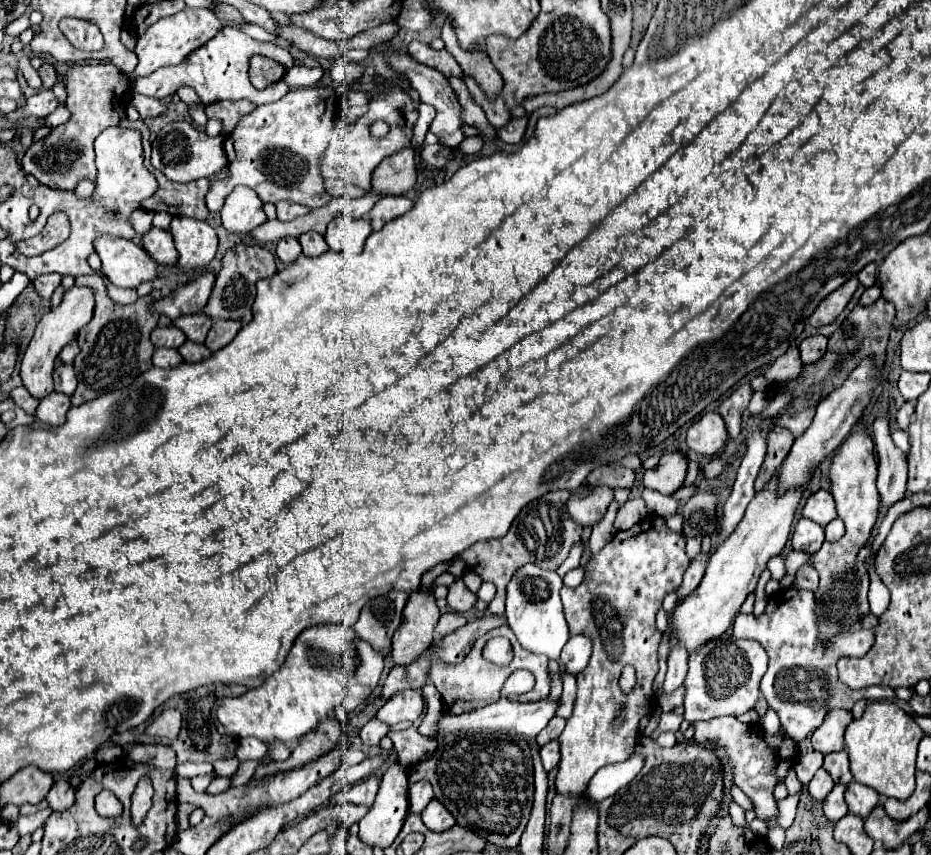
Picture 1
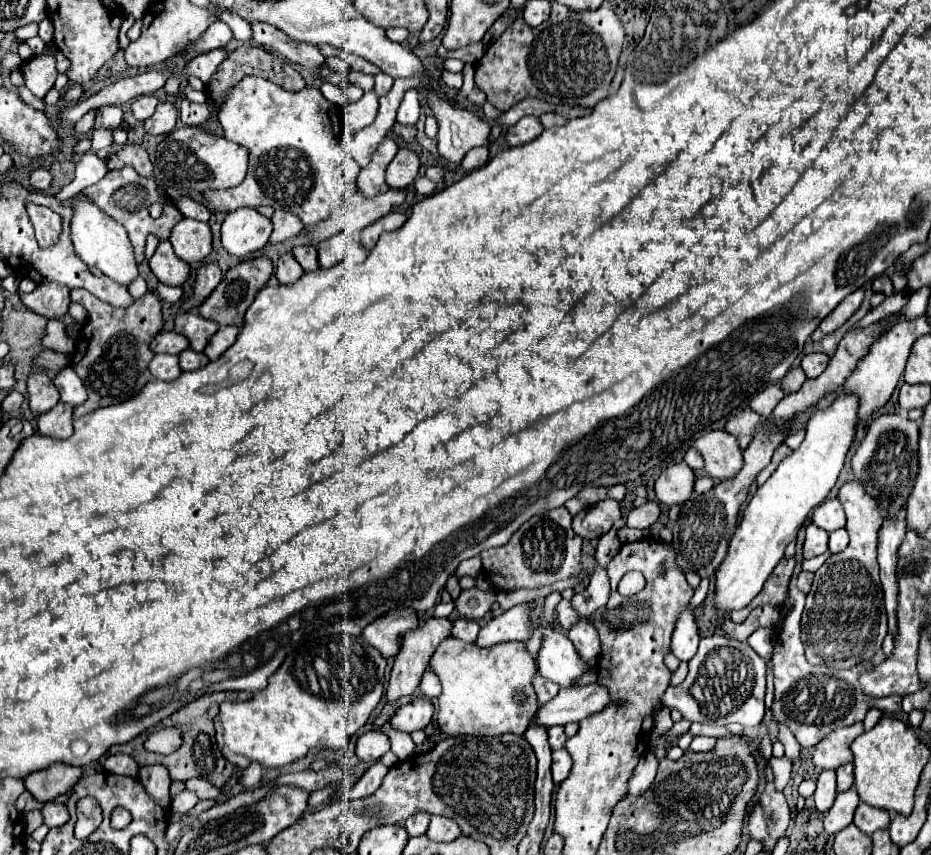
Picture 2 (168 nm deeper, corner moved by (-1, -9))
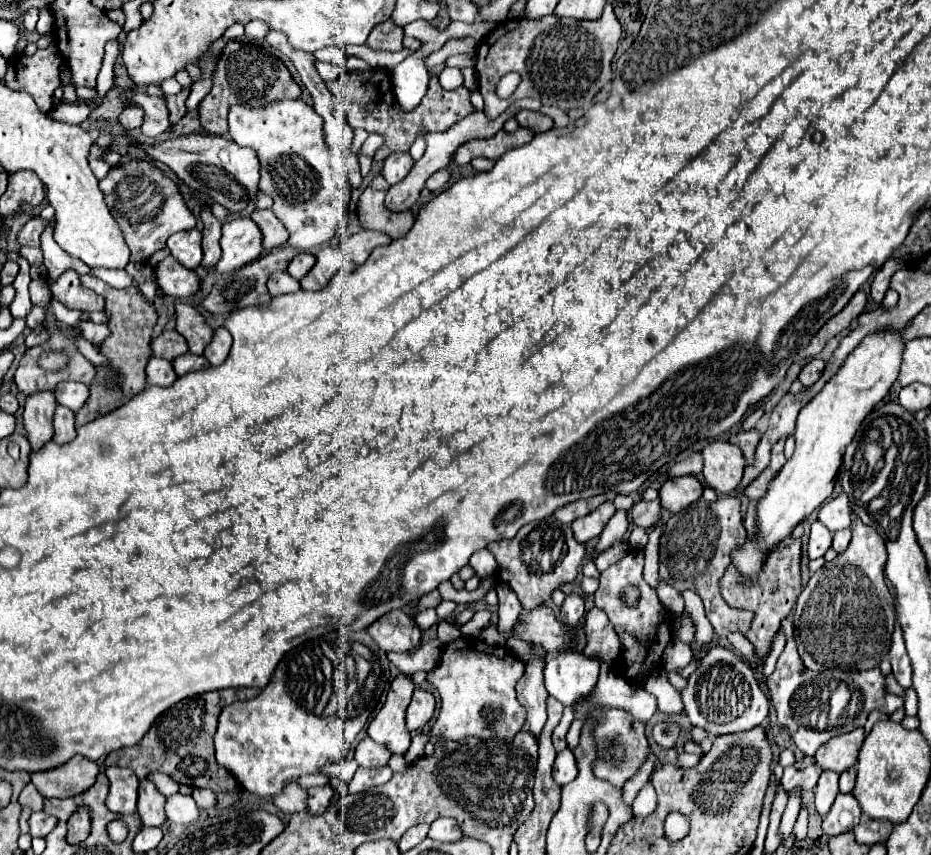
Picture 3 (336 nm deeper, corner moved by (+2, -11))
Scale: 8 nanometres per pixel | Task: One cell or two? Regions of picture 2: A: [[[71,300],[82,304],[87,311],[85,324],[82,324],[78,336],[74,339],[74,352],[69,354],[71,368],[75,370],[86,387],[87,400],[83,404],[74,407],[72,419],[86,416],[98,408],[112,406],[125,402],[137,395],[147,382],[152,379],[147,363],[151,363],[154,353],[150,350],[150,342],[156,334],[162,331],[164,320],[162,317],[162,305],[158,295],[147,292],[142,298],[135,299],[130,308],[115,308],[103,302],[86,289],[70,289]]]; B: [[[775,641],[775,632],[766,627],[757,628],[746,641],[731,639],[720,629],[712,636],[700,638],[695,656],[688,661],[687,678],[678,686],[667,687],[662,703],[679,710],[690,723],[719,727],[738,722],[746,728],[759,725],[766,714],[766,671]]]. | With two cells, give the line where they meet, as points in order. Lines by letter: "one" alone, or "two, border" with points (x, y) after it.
A: one
B: two, border (746, 641), (756, 652), (766, 663)

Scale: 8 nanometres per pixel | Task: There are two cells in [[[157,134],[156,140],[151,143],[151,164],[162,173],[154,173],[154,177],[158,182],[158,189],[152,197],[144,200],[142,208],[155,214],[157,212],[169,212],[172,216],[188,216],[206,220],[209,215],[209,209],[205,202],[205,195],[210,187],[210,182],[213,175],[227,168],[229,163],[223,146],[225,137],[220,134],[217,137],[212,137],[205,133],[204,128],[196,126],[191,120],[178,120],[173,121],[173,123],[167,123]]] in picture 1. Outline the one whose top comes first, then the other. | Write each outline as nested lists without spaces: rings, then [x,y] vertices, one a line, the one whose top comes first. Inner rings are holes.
[[[178,120],[173,121],[173,123],[167,123],[157,134],[156,140],[151,143],[151,164],[158,171],[162,171],[162,174],[170,179],[170,181],[174,181],[175,183],[188,183],[204,177],[211,177],[212,179],[214,174],[219,173],[228,166],[229,162],[225,147],[223,146],[225,137],[220,134],[217,137],[208,135],[205,133],[204,128],[196,126],[191,120]]]
[[[154,173],[158,182],[156,193],[145,199],[142,208],[150,212],[169,212],[172,216],[188,216],[206,220],[209,209],[205,195],[210,187],[211,177],[204,177],[188,183],[175,183],[162,173]]]

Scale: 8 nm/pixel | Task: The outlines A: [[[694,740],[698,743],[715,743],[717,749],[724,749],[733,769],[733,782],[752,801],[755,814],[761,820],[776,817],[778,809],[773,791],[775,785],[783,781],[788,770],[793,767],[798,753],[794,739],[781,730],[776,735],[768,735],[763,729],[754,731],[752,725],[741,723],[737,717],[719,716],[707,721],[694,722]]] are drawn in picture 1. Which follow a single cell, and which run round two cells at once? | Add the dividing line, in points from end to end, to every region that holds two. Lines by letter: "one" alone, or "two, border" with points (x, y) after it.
A: one

